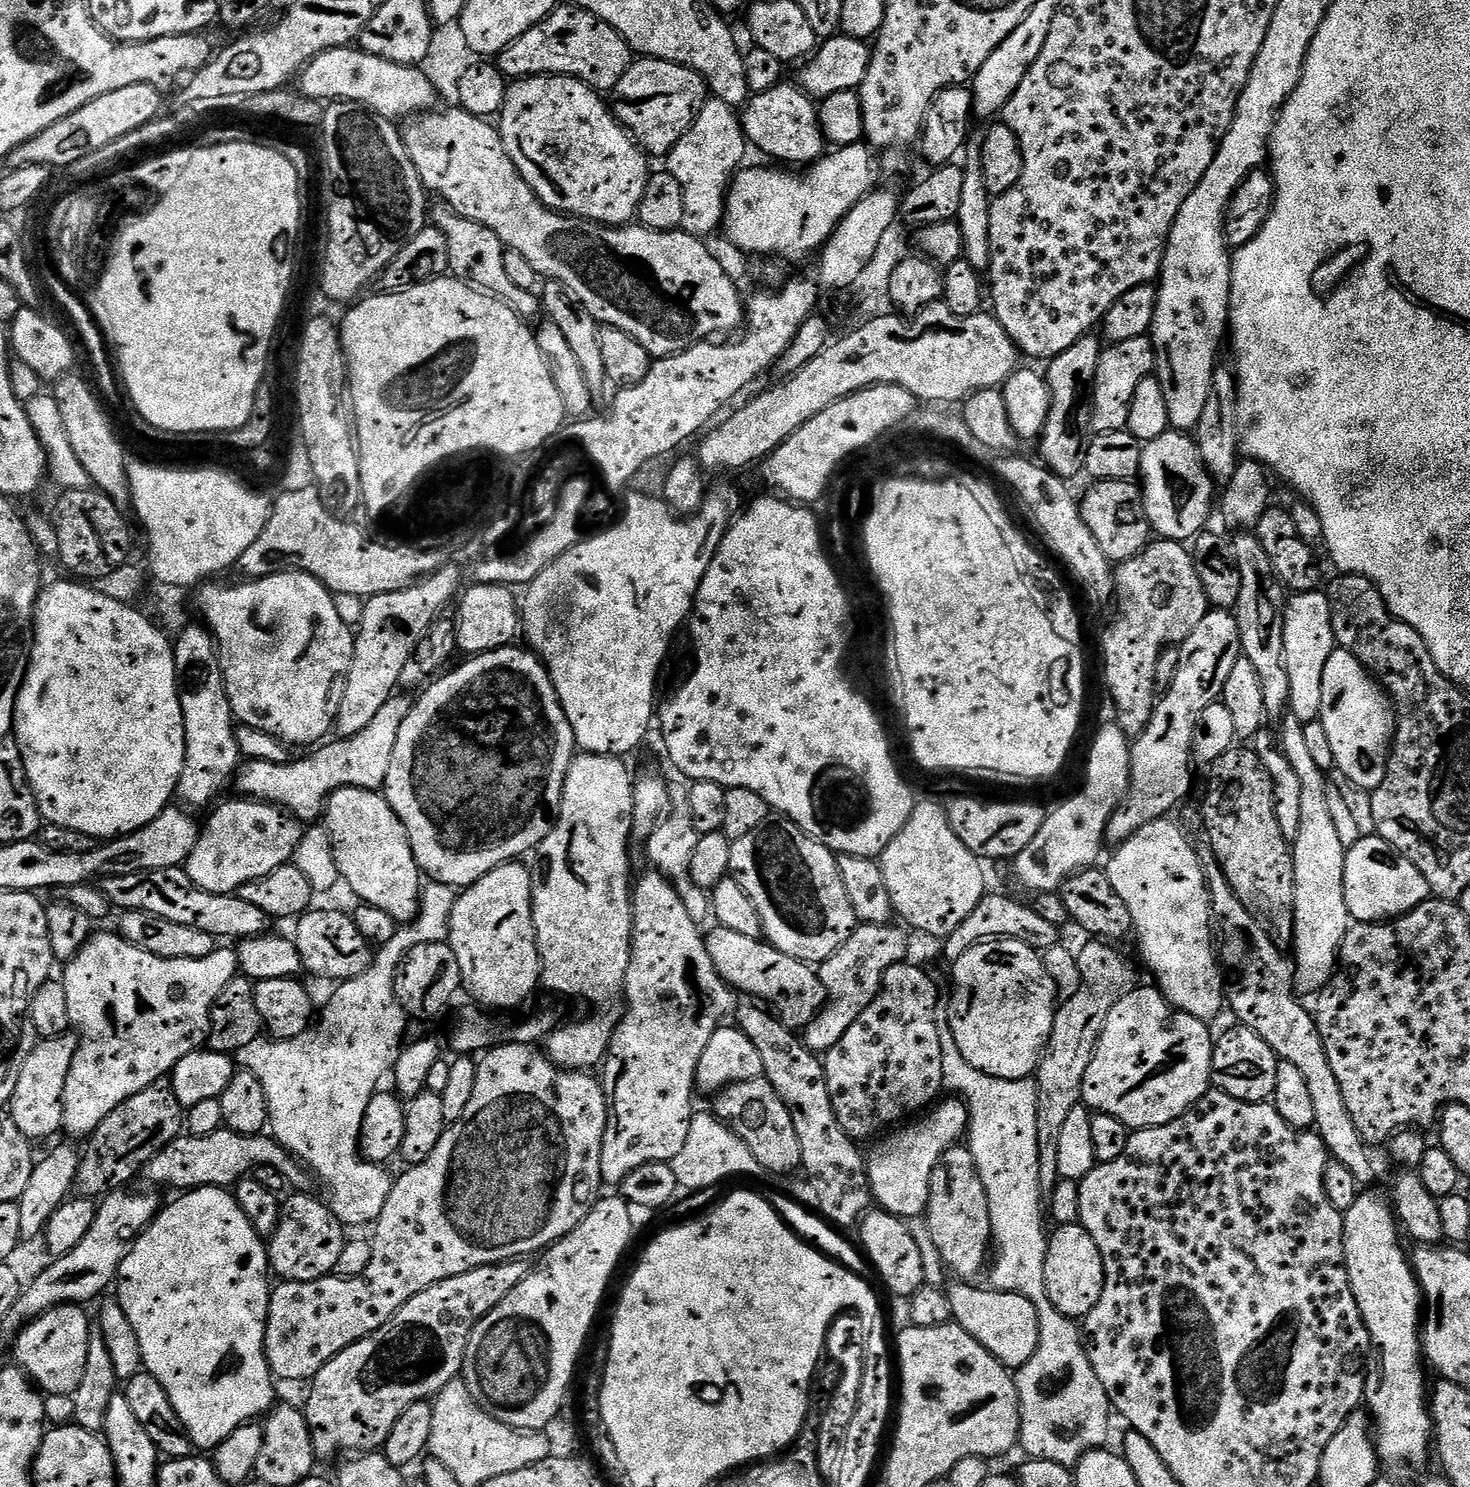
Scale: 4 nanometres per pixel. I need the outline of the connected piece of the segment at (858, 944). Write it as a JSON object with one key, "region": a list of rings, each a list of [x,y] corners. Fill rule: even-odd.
{"region":[[[860,924],[847,942],[819,965],[820,981],[822,986],[826,986],[828,1000],[824,1003],[824,1009],[803,1029],[802,1039],[810,1051],[823,1054],[838,1046],[838,1038],[842,1038],[842,1034],[854,1026],[854,1018],[858,1018],[858,1014],[862,1014],[862,1010],[874,1002],[886,970],[909,955],[909,933],[903,927],[896,927],[892,924]]]}

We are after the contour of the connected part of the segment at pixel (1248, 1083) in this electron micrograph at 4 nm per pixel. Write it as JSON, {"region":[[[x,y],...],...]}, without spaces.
{"region":[[[1235,1026],[1224,1032],[1215,1041],[1212,1049],[1212,1084],[1230,1098],[1238,1098],[1247,1104],[1262,1104],[1271,1101],[1274,1082],[1278,1082],[1278,1066],[1274,1050],[1254,1034],[1254,1030]]]}

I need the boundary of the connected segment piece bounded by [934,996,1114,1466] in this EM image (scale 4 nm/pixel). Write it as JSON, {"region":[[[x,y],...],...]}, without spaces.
{"region":[[[942,996],[935,1006],[935,1026],[937,1027],[938,1038],[942,1047],[942,1078],[945,1085],[952,1084],[953,1093],[959,1094],[964,1103],[968,1105],[968,1130],[966,1133],[966,1147],[972,1151],[974,1162],[978,1166],[978,1174],[982,1178],[982,1186],[986,1190],[986,1198],[990,1202],[990,1226],[992,1227],[992,1244],[994,1245],[994,1260],[996,1256],[996,1265],[992,1268],[992,1284],[991,1291],[1005,1292],[1006,1294],[1022,1294],[1022,1298],[1026,1298],[1034,1306],[1034,1310],[1038,1310],[1038,1350],[1034,1350],[1034,1354],[1030,1354],[1030,1362],[1026,1362],[1015,1373],[1016,1393],[1020,1399],[1020,1438],[1019,1447],[1024,1447],[1024,1456],[1033,1460],[1049,1460],[1050,1462],[1058,1462],[1059,1464],[1067,1464],[1075,1466],[1080,1463],[1080,1459],[1087,1452],[1095,1452],[1103,1449],[1104,1444],[1108,1440],[1108,1419],[1114,1416],[1113,1409],[1108,1403],[1108,1395],[1106,1390],[1102,1390],[1102,1382],[1098,1382],[1098,1374],[1094,1374],[1094,1366],[1090,1366],[1090,1358],[1086,1347],[1085,1337],[1082,1335],[1082,1328],[1075,1320],[1071,1320],[1069,1316],[1058,1314],[1058,1310],[1054,1310],[1054,1302],[1050,1302],[1050,1294],[1046,1294],[1046,1250],[1048,1249],[1049,1233],[1044,1232],[1044,1216],[1046,1220],[1046,1204],[1040,1195],[1040,1175],[1038,1174],[1038,1090],[1036,1089],[1035,1079],[1026,1080],[1003,1080],[1002,1078],[994,1078],[990,1074],[982,1074],[982,1070],[974,1070],[974,1066],[970,1066],[970,1062],[966,1062],[966,1058],[962,1058],[962,1052],[958,1049],[958,1042],[954,1039],[953,1027],[950,1026],[948,1019],[949,1006],[951,999]]]}

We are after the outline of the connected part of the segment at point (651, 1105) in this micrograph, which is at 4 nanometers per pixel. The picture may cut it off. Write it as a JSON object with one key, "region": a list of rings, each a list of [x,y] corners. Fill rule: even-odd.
{"region":[[[649,870],[640,881],[635,881],[634,891],[632,894],[632,953],[630,954],[630,966],[626,970],[626,982],[624,983],[624,998],[626,1007],[624,1016],[620,1019],[620,1024],[616,1028],[615,1034],[608,1047],[608,1055],[603,1061],[604,1076],[602,1083],[604,1086],[604,1095],[609,1097],[608,1101],[608,1121],[606,1122],[606,1134],[602,1142],[602,1174],[601,1181],[605,1185],[619,1186],[628,1174],[638,1170],[638,1166],[646,1166],[650,1162],[662,1162],[667,1164],[671,1162],[678,1153],[681,1152],[682,1146],[686,1146],[686,1134],[690,1134],[690,1122],[694,1115],[692,1108],[692,1096],[696,1092],[696,1067],[698,1058],[702,1058],[702,1050],[710,1042],[710,1034],[721,1027],[724,1015],[731,1013],[734,1008],[733,993],[730,991],[723,978],[714,970],[714,962],[710,962],[710,954],[706,954],[704,945],[704,936],[702,935],[701,925],[695,924],[689,917],[682,898],[671,880],[657,870]]]}

